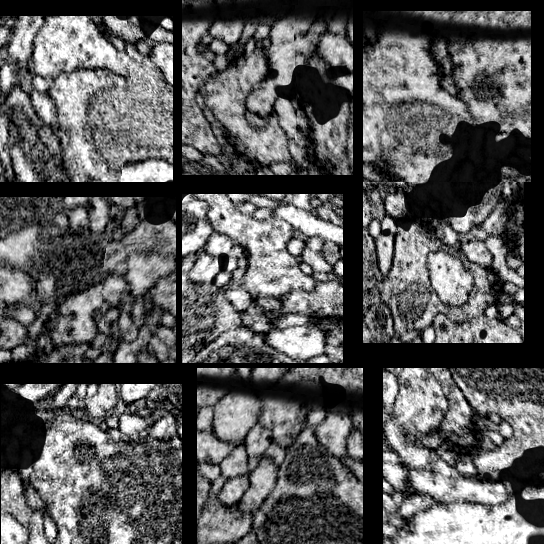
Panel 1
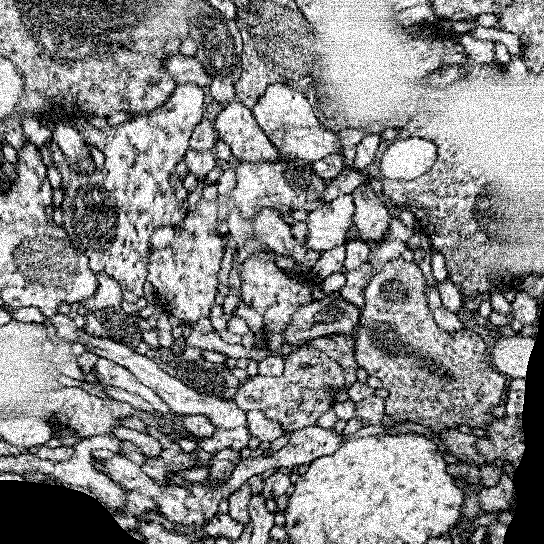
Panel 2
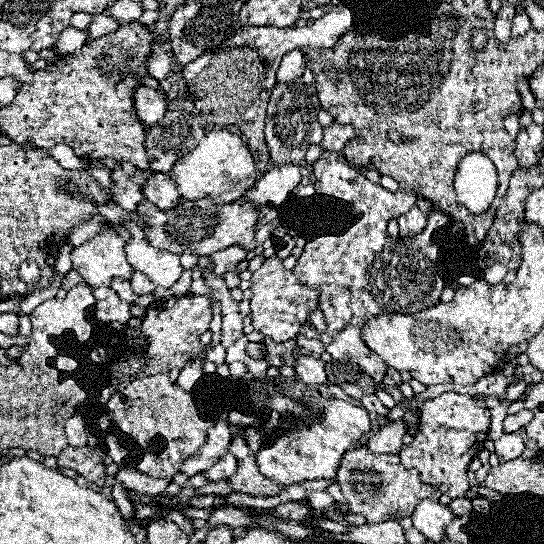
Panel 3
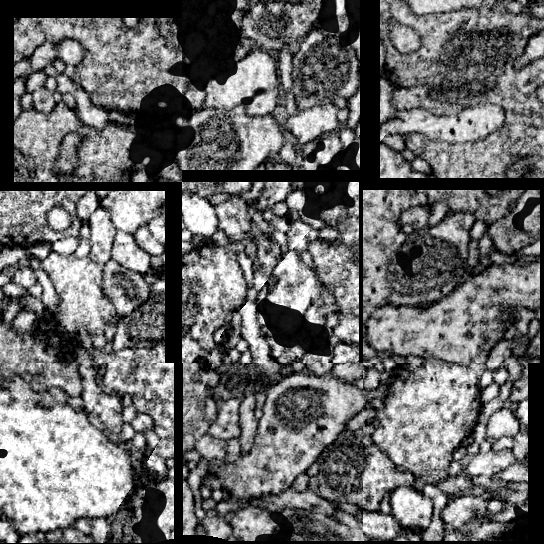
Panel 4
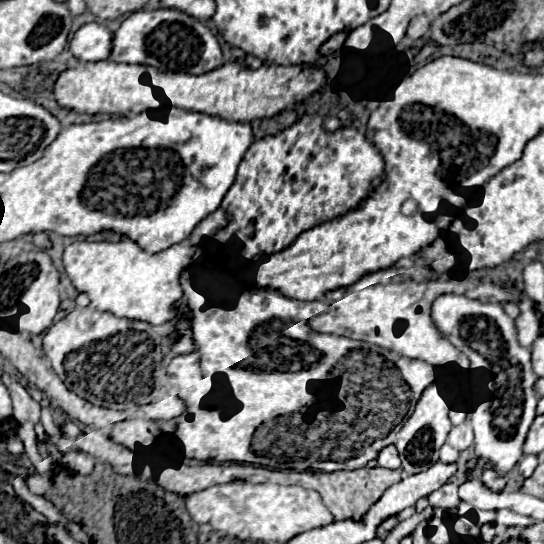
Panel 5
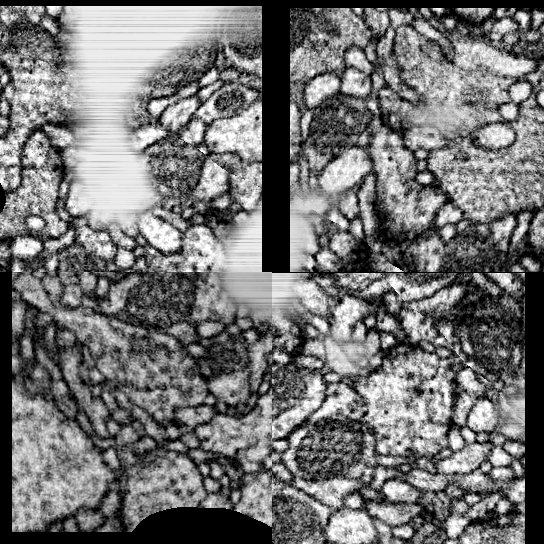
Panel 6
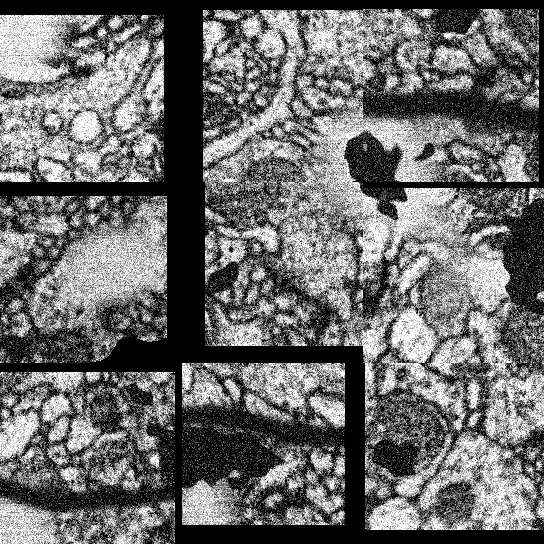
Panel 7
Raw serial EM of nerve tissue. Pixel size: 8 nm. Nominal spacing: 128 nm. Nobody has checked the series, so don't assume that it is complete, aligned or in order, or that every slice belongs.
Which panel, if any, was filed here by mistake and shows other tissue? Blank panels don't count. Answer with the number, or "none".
5

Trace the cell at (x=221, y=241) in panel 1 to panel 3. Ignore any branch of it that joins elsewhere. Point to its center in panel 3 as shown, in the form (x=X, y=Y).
(x=514, y=423)

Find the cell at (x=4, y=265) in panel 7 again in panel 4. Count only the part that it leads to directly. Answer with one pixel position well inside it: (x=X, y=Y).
(x=303, y=413)

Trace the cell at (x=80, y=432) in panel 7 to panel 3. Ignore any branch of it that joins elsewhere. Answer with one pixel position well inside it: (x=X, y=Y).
(x=109, y=309)

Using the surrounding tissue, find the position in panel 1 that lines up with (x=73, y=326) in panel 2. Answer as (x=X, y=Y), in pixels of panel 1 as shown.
(x=322, y=222)

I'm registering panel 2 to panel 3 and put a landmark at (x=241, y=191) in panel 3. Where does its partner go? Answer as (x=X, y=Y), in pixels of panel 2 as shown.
(x=266, y=134)

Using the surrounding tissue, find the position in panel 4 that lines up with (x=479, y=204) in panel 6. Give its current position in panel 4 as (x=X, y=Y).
(x=438, y=210)

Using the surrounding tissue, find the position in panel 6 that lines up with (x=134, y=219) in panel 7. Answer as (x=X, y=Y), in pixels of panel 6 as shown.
(x=63, y=425)

